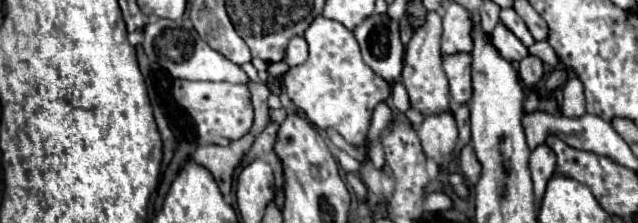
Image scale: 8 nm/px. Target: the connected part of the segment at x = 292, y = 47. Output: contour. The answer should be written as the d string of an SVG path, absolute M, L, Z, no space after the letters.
M297 35L289 41L285 49L285 63L289 67L295 67L295 65L301 65L305 59L307 59L307 43L301 35Z

